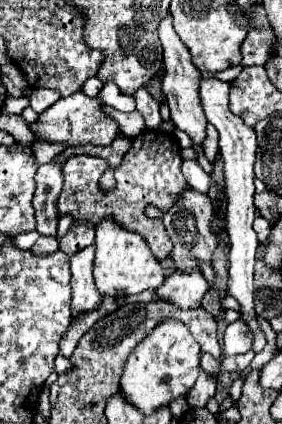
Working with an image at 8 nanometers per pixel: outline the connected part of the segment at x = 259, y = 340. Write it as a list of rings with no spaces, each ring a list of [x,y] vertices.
[[[202,78],[200,80],[200,98],[202,108],[210,124],[216,126],[220,132],[220,154],[224,158],[224,170],[226,170],[226,222],[228,222],[228,234],[230,234],[230,270],[228,270],[228,294],[234,296],[240,304],[240,320],[250,328],[254,340],[252,340],[252,352],[260,352],[266,344],[264,332],[258,322],[258,314],[254,312],[254,254],[258,248],[256,232],[252,230],[252,222],[256,218],[254,208],[254,162],[256,162],[256,132],[248,128],[242,118],[234,116],[228,108],[228,92],[230,84],[222,82],[218,78]]]

